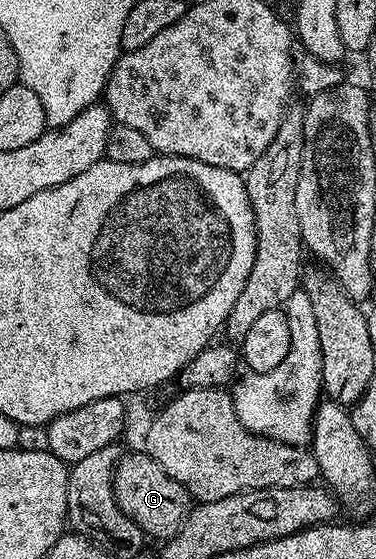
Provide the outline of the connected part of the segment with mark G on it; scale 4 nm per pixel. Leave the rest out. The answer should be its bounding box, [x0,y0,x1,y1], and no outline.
[113,450,191,542]

